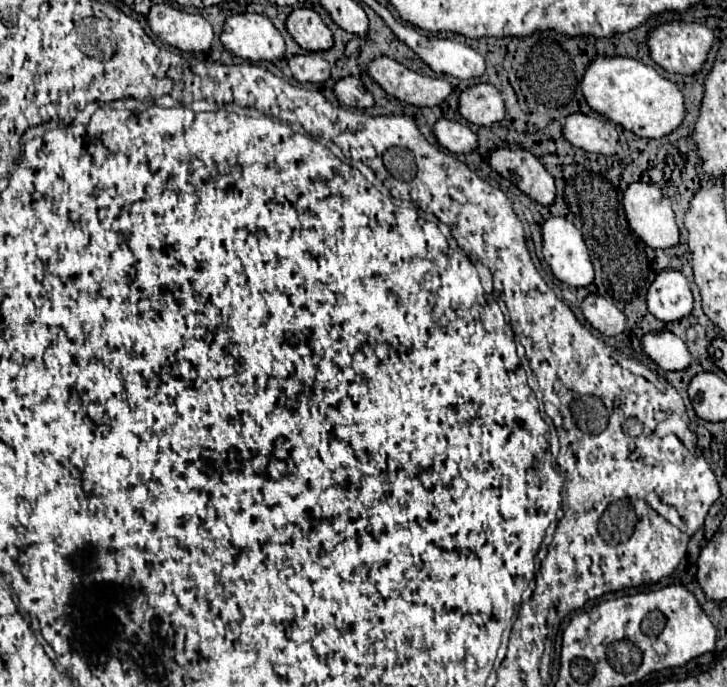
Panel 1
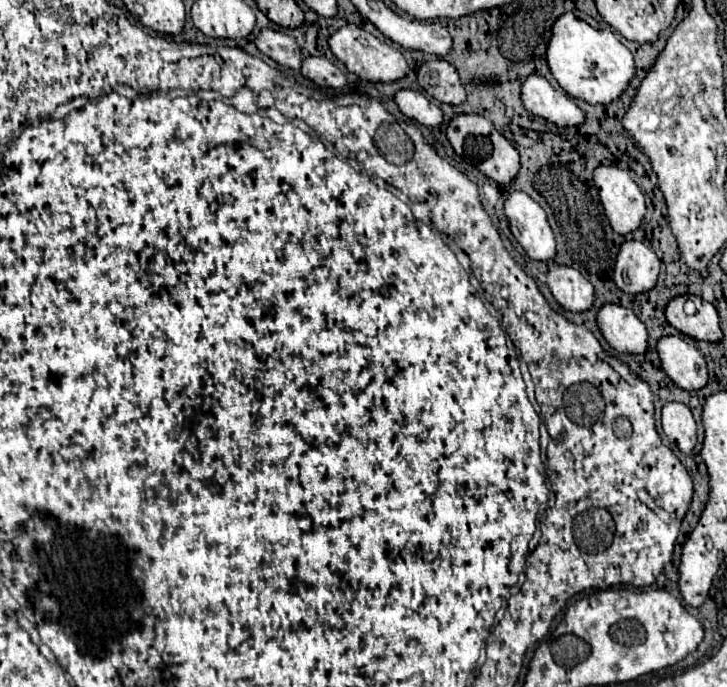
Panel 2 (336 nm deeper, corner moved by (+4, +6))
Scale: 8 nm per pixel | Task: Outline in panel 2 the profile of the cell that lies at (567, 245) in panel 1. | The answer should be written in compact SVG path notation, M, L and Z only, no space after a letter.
M509 193L503 211L513 237L531 259L549 261L555 257L555 237L547 215L527 193Z

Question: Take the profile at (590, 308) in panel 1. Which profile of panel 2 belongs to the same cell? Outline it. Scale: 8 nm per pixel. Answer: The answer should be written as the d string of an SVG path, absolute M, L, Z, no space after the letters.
M549 263L547 287L553 293L553 299L563 309L573 311L573 313L587 311L595 299L593 285L577 269L567 267L567 265Z

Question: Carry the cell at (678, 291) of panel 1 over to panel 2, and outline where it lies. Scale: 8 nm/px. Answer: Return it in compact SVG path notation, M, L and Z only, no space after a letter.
M629 239L621 243L613 269L615 285L623 293L645 293L655 287L659 277L657 255L641 241Z

